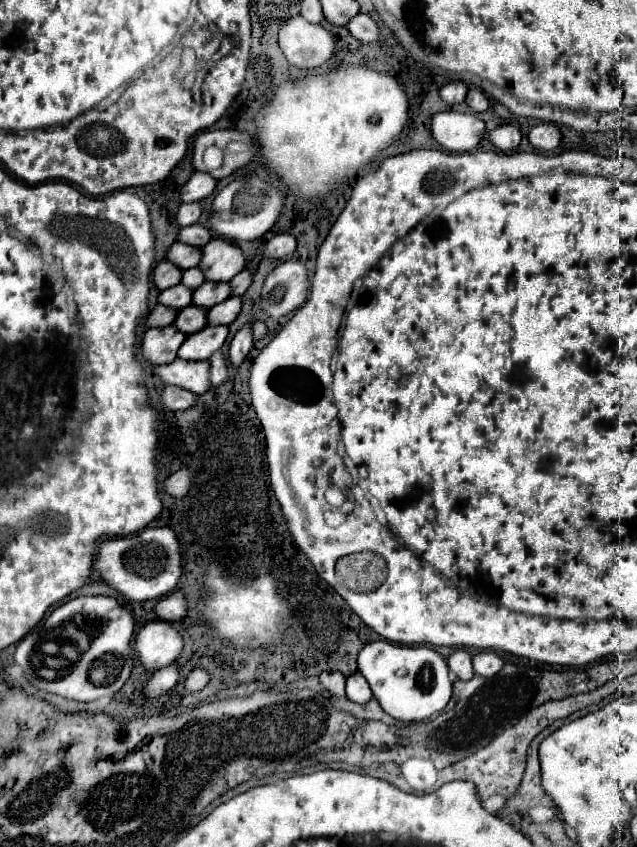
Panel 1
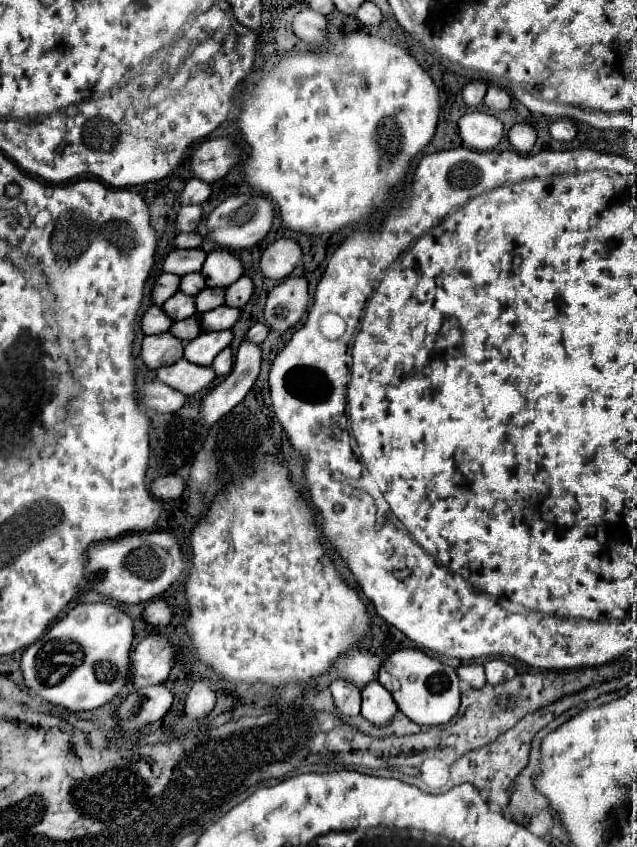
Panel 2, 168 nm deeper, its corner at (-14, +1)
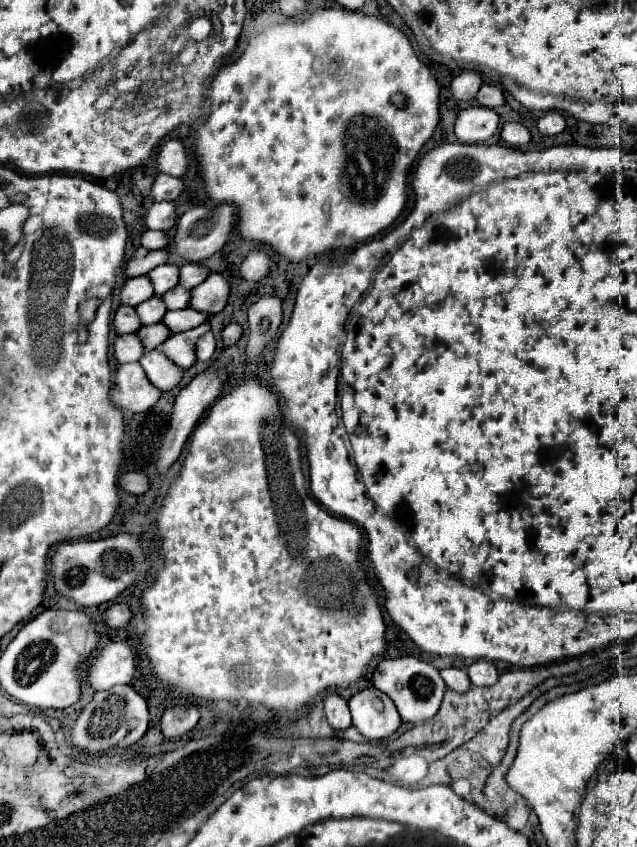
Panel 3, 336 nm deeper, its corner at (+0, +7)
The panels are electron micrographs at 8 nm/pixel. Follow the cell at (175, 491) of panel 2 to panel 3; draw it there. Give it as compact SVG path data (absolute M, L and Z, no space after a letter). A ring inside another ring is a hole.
M123 473L119 479L119 487L133 495L143 495L149 489L149 479L145 473Z

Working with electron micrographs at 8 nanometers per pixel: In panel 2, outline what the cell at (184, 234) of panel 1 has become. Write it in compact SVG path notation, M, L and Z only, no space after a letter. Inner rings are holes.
M197 231L191 233L179 233L177 235L177 247L179 249L193 249L193 247L201 247L203 237Z

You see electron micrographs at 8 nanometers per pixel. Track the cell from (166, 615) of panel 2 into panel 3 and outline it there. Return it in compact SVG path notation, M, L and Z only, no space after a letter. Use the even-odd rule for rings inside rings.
M119 603L119 605L109 605L103 613L103 621L107 627L113 627L113 629L119 629L123 625L127 625L127 621L131 619L131 611L127 605Z

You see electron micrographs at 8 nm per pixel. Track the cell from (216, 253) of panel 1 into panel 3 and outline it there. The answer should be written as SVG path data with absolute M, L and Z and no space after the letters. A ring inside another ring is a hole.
M185 263L179 269L179 285L183 285L185 289L193 289L199 283L203 283L203 279L209 275L209 271L197 263Z

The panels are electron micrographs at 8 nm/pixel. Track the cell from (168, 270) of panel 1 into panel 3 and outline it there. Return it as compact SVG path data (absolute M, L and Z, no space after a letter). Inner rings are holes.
M133 277L127 279L125 285L121 287L121 305L129 305L129 307L137 307L139 303L147 301L153 295L153 285L149 283L149 277Z

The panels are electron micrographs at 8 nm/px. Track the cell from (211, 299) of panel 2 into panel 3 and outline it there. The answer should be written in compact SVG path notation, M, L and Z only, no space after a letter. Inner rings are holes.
M177 285L171 291L167 291L161 299L163 299L163 303L165 303L167 309L185 309L189 305L189 295L191 295L189 289Z

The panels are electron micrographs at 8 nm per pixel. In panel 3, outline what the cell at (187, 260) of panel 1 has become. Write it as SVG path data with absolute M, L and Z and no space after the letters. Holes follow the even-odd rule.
M139 247L133 257L129 259L129 263L125 265L125 275L127 277L139 277L139 275L147 275L153 267L163 265L167 261L167 251L159 249L159 251L145 251L143 247Z

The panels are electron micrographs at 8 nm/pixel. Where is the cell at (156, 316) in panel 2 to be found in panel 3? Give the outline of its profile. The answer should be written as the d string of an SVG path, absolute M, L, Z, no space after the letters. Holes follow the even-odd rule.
M121 305L121 307L115 311L113 327L115 327L117 335L123 335L123 333L135 333L135 331L141 327L135 309L133 309L133 307Z

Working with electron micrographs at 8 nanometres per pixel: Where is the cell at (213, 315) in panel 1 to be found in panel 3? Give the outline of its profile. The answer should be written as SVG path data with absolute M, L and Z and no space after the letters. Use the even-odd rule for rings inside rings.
M191 307L179 309L179 311L167 311L161 319L161 323L165 323L171 333L189 331L189 329L193 329L193 327L205 323L205 321L207 321L207 315L203 315L199 311L193 311Z

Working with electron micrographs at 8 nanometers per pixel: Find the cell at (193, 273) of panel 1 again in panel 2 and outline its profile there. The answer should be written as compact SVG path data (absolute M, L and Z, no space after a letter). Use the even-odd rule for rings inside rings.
M187 273L187 275L183 275L181 277L181 285L179 285L179 289L183 293L187 293L187 295L197 295L205 287L207 285L205 285L205 279L203 279L201 273Z

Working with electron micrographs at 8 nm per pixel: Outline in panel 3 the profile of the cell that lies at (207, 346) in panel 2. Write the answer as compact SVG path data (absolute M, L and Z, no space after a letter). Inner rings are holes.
M203 323L195 329L189 329L189 331L183 331L183 333L175 333L175 335L169 335L167 341L161 345L161 351L167 359L171 359L173 363L177 363L179 369L189 369L193 363L195 363L195 343L197 339L207 333L211 327L209 323Z

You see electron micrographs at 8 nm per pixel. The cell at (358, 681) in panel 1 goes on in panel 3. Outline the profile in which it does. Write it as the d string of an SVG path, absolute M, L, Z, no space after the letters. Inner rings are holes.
M375 687L363 689L361 693L353 695L349 701L349 709L353 725L367 741L385 741L403 723L391 699Z

